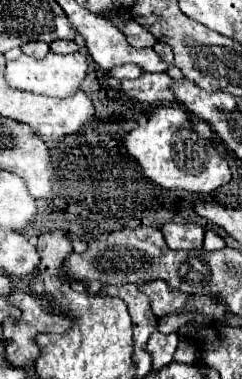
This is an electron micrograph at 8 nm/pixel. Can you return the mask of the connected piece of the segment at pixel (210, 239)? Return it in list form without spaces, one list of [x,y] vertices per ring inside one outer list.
[[[207,230],[205,232],[205,244],[203,244],[203,248],[205,250],[219,250],[219,248],[225,248],[225,242],[213,230]]]

